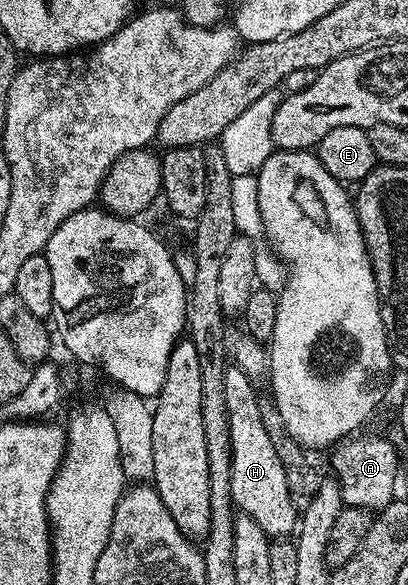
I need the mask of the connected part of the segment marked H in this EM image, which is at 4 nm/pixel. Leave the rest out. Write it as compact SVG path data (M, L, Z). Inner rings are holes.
M226 367L223 374L223 398L227 401L227 422L231 430L231 494L234 505L244 515L251 517L266 536L285 538L298 527L299 509L292 504L287 492L286 475L274 447L271 446L270 435L266 433L266 427L263 426L258 406L259 394L256 394L253 388L255 388L254 380L248 377L241 368Z

